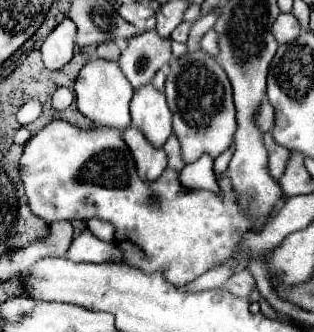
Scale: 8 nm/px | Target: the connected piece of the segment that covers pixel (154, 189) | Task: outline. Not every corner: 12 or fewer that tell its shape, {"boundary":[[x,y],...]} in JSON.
{"boundary":[[60,119],[24,145],[46,223],[116,227],[112,263],[184,287],[252,229],[166,169],[142,181],[120,131]]}

